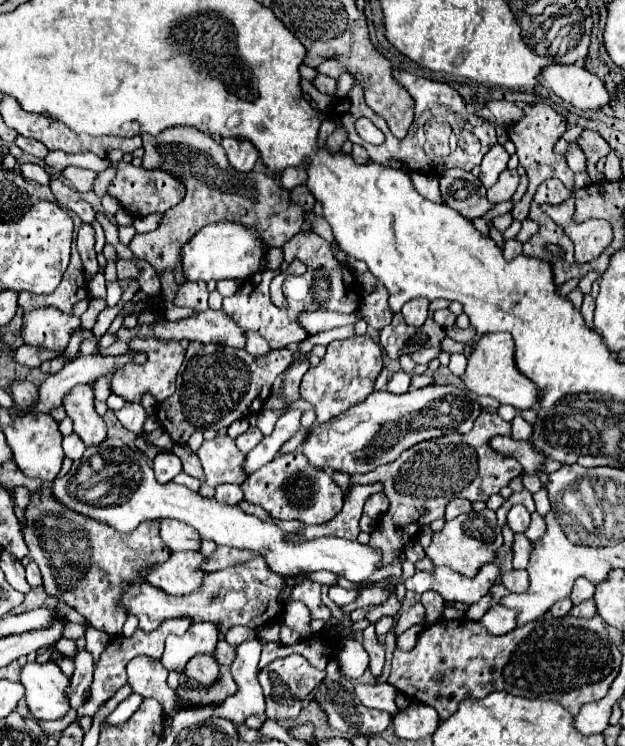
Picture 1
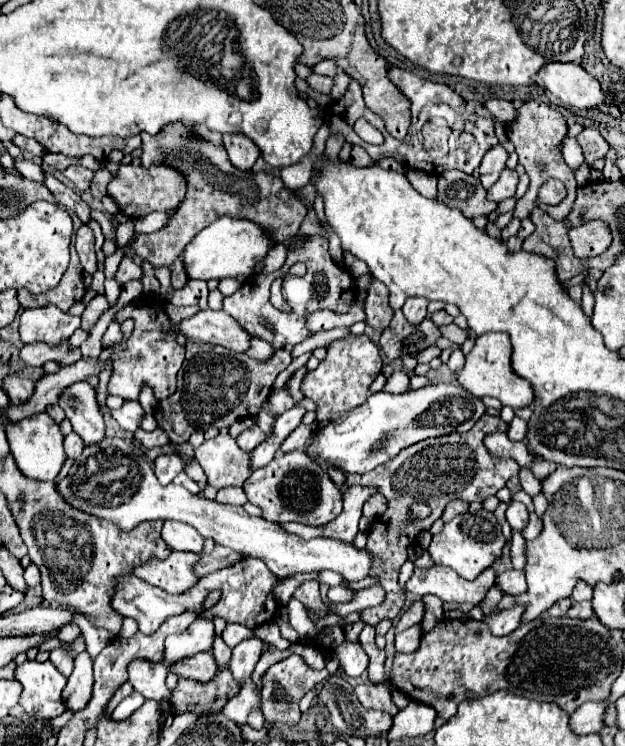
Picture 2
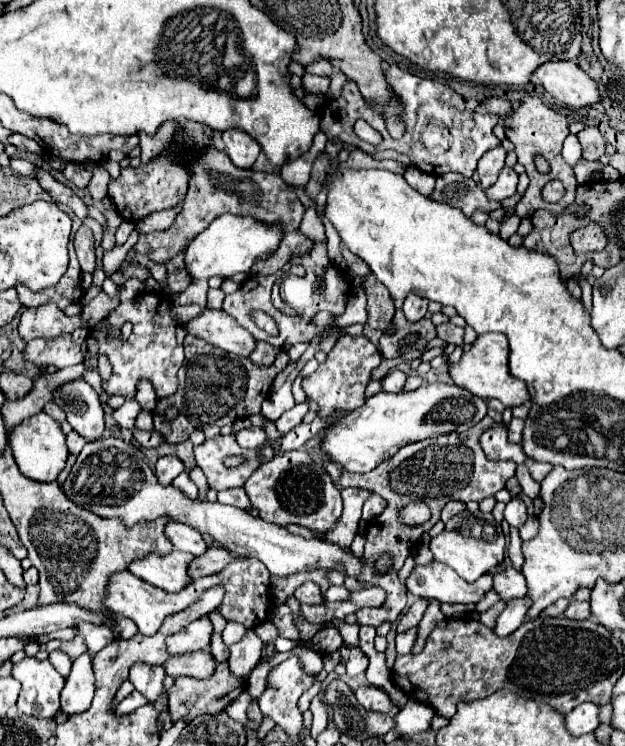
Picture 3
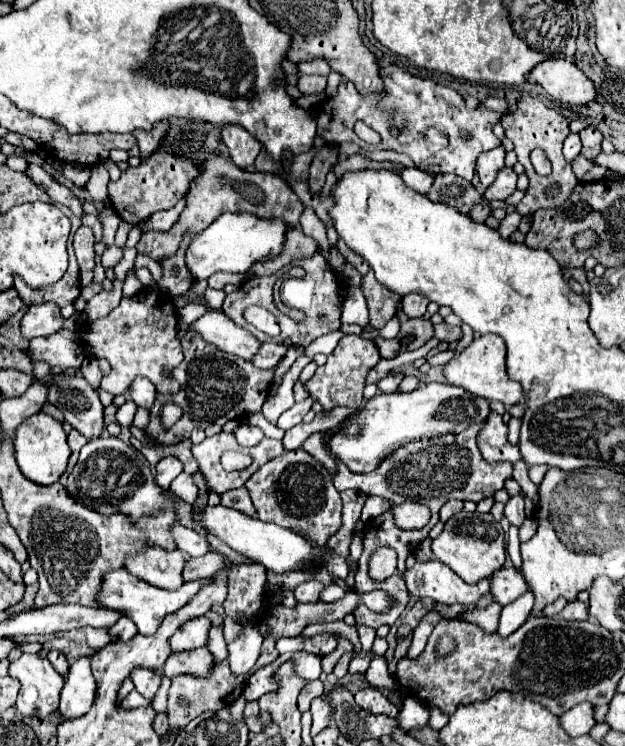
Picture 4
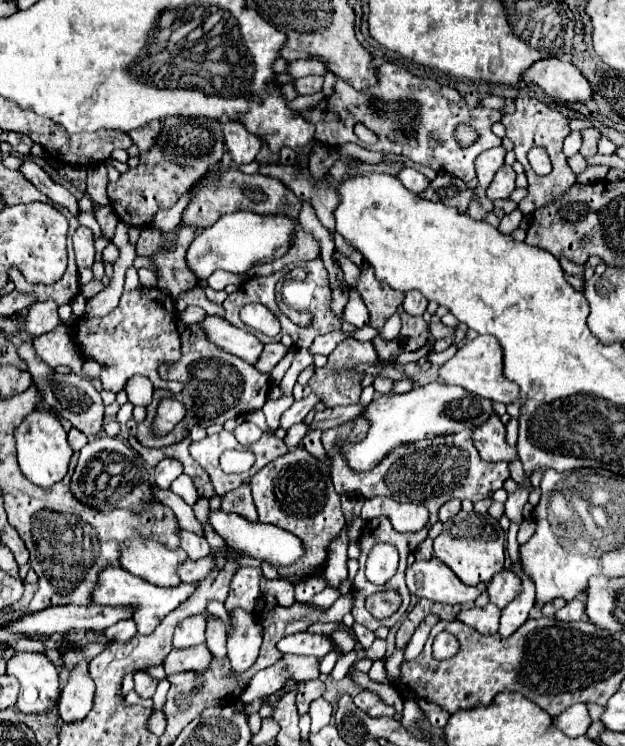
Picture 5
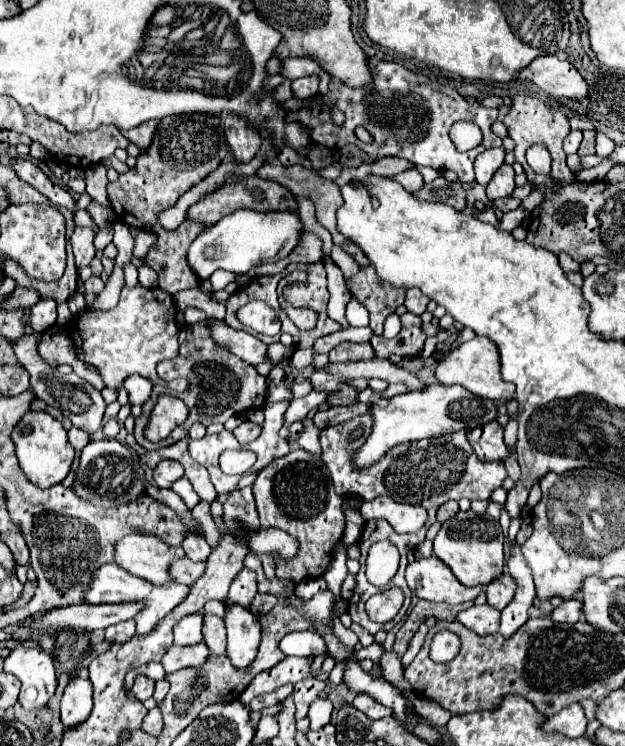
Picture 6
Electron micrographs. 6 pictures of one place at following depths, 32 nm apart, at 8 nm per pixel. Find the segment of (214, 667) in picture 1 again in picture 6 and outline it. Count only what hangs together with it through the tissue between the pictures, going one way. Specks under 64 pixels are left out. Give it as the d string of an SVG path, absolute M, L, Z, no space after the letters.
M204 642L188 646L188 648L176 648L176 646L172 646L164 654L162 666L164 666L166 674L172 674L172 672L182 670L182 668L200 668L200 666L206 664L208 656L210 656L210 650L206 648Z

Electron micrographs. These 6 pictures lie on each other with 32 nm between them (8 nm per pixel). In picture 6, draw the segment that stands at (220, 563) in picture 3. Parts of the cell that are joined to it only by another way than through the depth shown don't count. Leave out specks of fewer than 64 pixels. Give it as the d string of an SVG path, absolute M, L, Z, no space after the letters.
M184 558L184 560L178 560L176 564L172 564L172 576L176 576L178 584L188 584L190 586L200 576L204 576L206 566L208 566L208 560L204 560L204 562L192 562L192 560Z

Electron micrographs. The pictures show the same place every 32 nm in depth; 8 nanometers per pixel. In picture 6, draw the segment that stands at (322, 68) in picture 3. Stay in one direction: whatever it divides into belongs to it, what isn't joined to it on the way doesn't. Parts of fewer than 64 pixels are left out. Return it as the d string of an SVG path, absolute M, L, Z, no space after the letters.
M286 58L284 70L282 70L282 74L290 80L310 76L310 74L320 74L320 72L324 72L322 66L312 58Z

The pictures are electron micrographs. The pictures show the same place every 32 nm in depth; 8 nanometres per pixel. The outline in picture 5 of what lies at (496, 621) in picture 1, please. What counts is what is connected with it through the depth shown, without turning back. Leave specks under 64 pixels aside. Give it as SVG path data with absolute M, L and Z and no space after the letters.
M521 559L518 563L512 563L510 570L516 572L524 580L524 592L520 592L520 596L516 596L516 600L512 600L502 610L500 630L498 630L502 636L510 636L512 632L516 632L528 620L528 612L534 606L534 588L532 588L532 582L528 580L528 576L526 576L522 568Z

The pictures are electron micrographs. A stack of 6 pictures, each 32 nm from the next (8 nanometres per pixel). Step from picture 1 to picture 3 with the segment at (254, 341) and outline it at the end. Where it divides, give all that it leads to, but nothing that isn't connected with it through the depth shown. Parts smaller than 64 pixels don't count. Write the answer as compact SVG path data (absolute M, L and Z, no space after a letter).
M256 340L256 346L254 346L250 358L252 358L256 364L272 364L276 352L280 352L280 350L284 350L284 348L276 348L276 346L272 346L272 344L268 342Z

